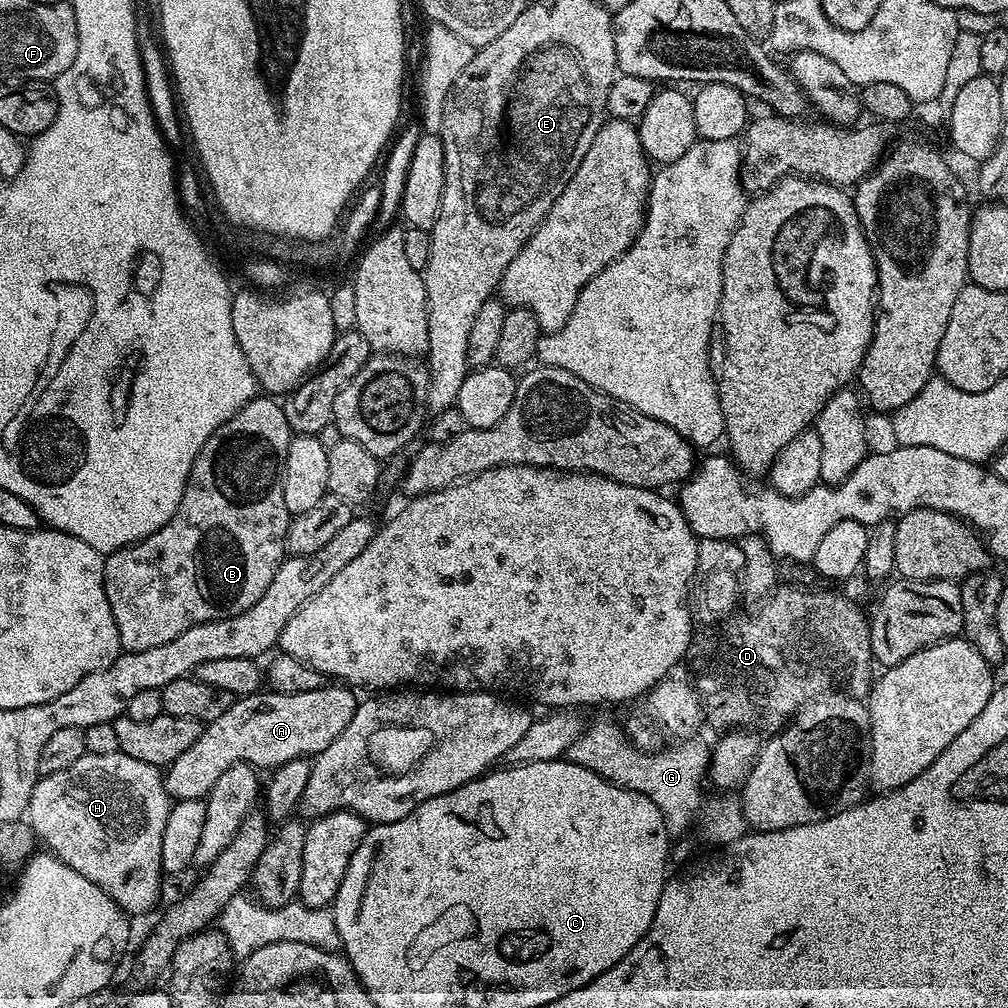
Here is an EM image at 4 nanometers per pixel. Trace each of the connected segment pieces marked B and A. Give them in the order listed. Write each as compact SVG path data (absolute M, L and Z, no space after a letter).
M257 395L255 400L249 402L246 406L242 406L242 410L238 410L238 414L234 414L234 418L230 418L221 426L217 432L208 439L206 446L202 446L202 450L198 454L198 458L192 464L192 469L188 475L186 482L186 490L182 494L182 502L178 506L178 510L174 514L174 518L170 518L170 522L166 522L166 526L162 526L162 530L158 530L154 534L150 534L145 540L140 540L136 544L130 544L126 548L119 548L118 551L111 553L104 562L104 585L106 586L106 598L110 602L110 610L114 614L114 622L118 626L118 638L120 639L120 647L124 652L141 652L142 650L150 650L150 646L162 646L162 642L174 642L174 638L178 638L182 634L182 630L190 630L190 626L198 626L202 622L210 622L211 620L221 620L222 618L230 618L242 614L242 610L250 610L250 606L254 606L254 602L258 602L258 598L262 598L262 594L266 594L266 590L270 586L270 581L274 579L274 574L278 570L278 566L286 559L286 545L288 542L288 522L290 513L286 510L286 498L282 494L282 482L284 481L284 467L286 466L286 450L290 450L290 442L293 438L293 430L286 422L286 414L283 407L279 403L276 404L275 399L269 398L267 395Z
M325 682L318 690L261 690L233 699L230 710L207 721L198 742L167 765L164 785L169 797L176 802L204 800L214 782L218 782L232 764L251 764L257 770L271 770L299 756L314 758L326 750L326 746L346 730L350 718L354 718L358 703L355 694L343 683Z

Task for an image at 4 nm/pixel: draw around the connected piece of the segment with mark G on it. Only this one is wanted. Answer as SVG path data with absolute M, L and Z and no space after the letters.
M606 720L588 725L568 749L567 759L588 770L593 770L611 784L623 789L634 790L645 794L654 806L662 812L667 832L676 836L694 825L702 810L702 782L704 783L708 764L711 760L711 749L697 738L684 738L667 745L666 749L657 752L645 752L629 744L627 735L620 727Z

